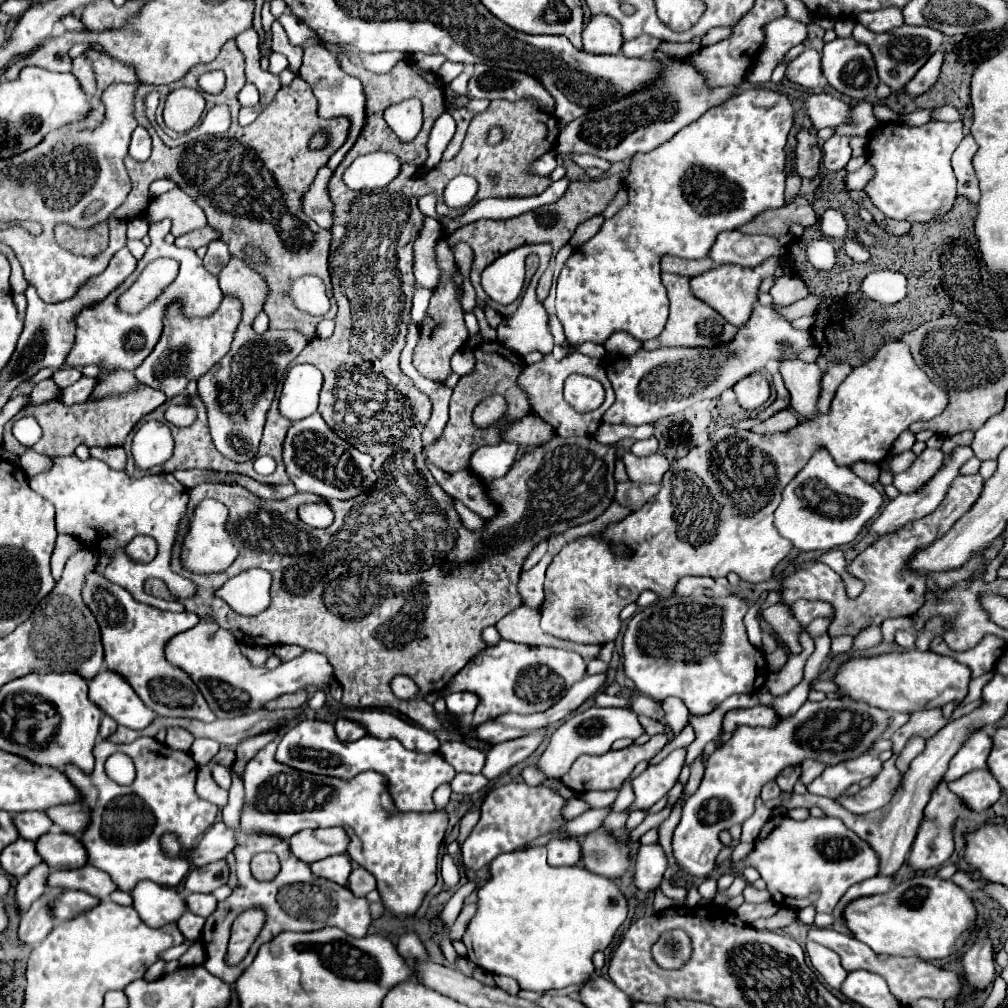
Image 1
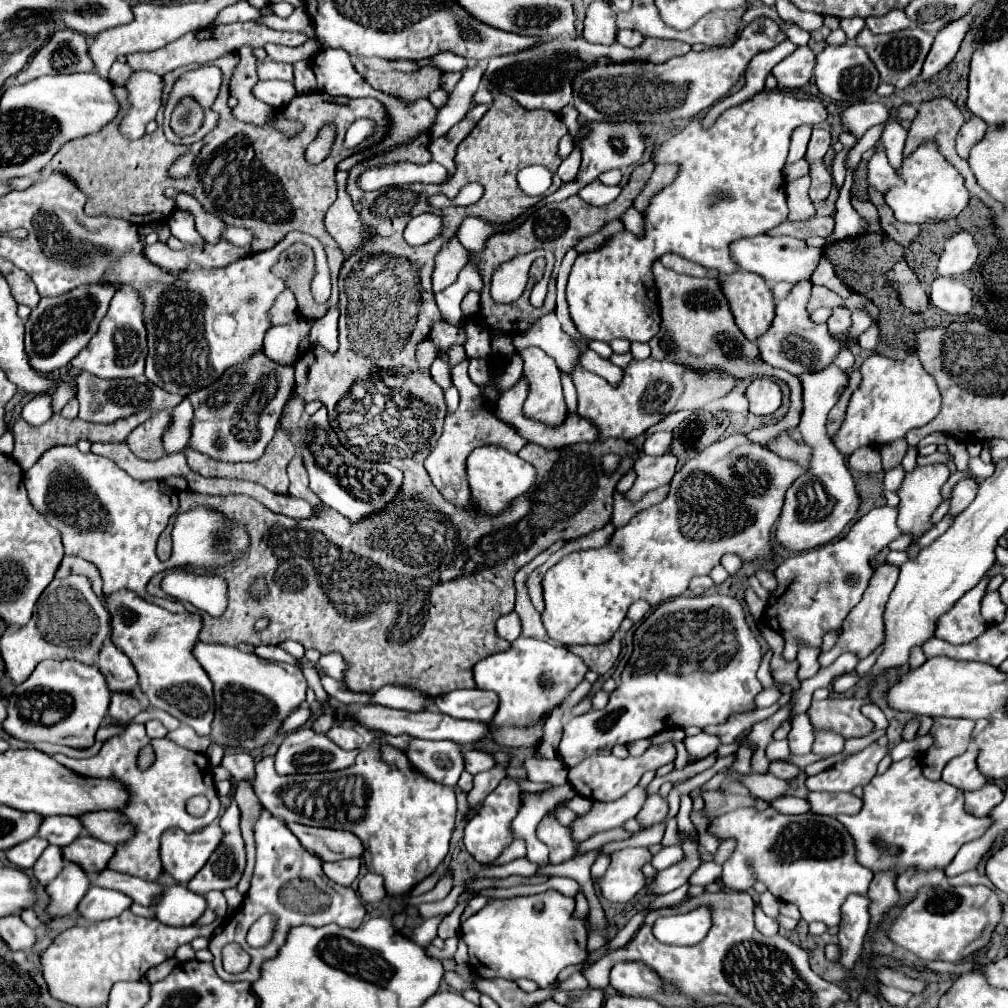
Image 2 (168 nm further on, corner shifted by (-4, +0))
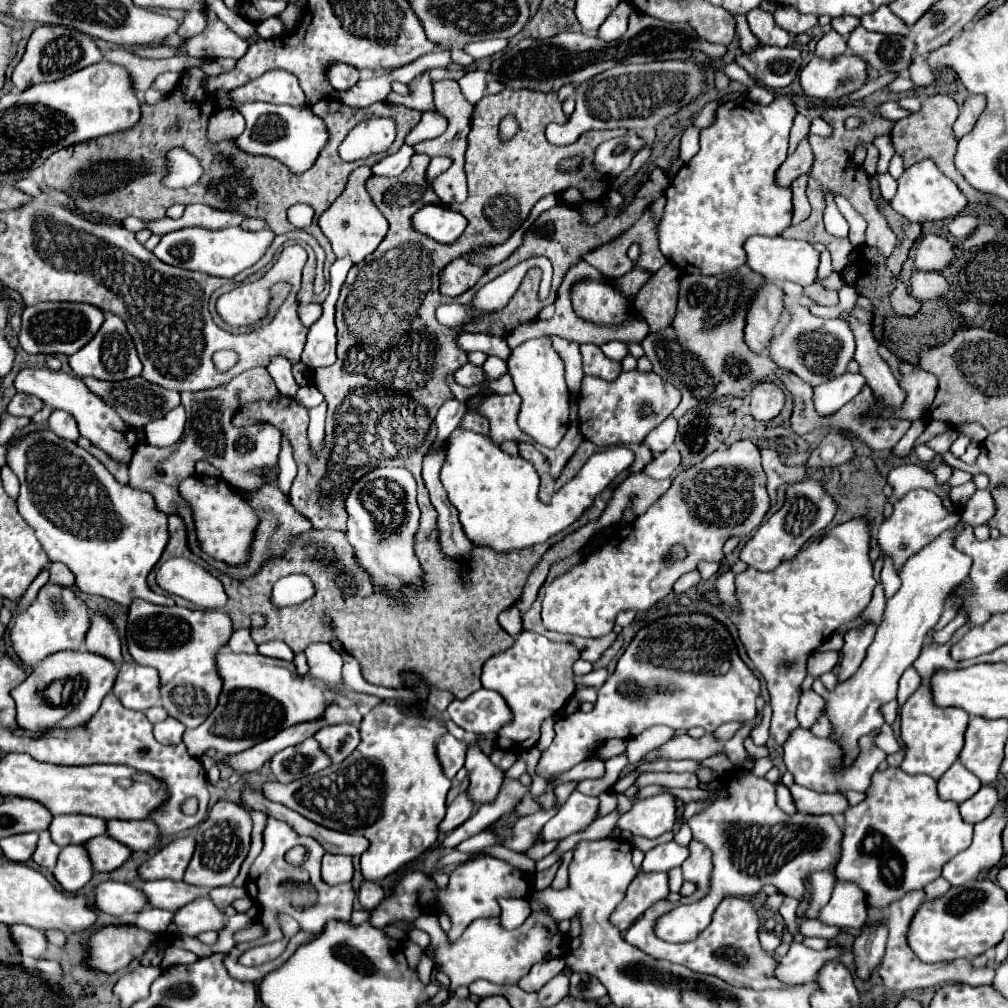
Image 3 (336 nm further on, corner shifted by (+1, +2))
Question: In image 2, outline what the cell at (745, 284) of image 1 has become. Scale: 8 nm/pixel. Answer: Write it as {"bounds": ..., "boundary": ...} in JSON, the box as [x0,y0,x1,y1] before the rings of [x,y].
{"bounds":[722,272,774,342],"boundary":[[[736,272],[722,278],[722,290],[732,306],[738,328],[756,342],[774,320],[774,294],[762,276]]]}

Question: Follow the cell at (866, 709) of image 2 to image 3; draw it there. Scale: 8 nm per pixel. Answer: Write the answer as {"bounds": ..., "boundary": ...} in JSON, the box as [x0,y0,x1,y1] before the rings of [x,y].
{"bounds":[875,723,901,754],"boundary":[[[884,723],[881,726],[881,734],[875,738],[875,742],[877,742],[877,746],[879,748],[883,748],[885,750],[885,754],[893,754],[893,752],[897,752],[901,746],[899,746],[899,742],[895,740],[895,736],[893,736],[893,730],[891,730],[891,726],[887,723]]]}

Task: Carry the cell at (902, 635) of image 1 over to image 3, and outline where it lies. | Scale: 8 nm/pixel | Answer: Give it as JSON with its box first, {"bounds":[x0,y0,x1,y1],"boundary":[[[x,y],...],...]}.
{"bounds":[897,666,921,706],"boundary":[[[910,666],[905,670],[899,680],[899,687],[897,692],[897,702],[899,702],[899,706],[911,696],[919,688],[919,684],[921,684],[921,676],[919,676],[919,672],[913,667]]]}

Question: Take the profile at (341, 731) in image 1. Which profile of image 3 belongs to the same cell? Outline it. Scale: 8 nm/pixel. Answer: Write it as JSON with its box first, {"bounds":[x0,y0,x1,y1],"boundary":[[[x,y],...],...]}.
{"bounds":[315,724,361,764],"boundary":[[[335,724],[335,726],[323,726],[315,734],[321,748],[329,754],[333,764],[345,760],[361,742],[359,730],[355,724]]]}

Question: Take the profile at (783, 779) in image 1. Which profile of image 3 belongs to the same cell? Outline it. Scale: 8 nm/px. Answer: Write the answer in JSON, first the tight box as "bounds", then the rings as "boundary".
{"bounds":[783,728,885,792],"boundary":[[[795,728],[787,742],[783,744],[785,748],[785,764],[787,770],[795,776],[795,782],[799,786],[805,786],[815,792],[847,792],[847,790],[867,790],[871,782],[871,774],[877,770],[877,766],[885,760],[885,752],[877,748],[873,736],[863,736],[859,740],[859,754],[851,762],[851,766],[845,764],[843,760],[843,750],[839,742],[829,742],[825,738],[813,736],[805,728]]]}

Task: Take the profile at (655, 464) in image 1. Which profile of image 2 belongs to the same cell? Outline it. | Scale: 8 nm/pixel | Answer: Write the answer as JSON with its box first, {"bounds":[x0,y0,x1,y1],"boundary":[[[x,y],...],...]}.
{"bounds":[626,454,676,502],"boundary":[[[664,454],[664,456],[640,456],[634,464],[634,472],[638,474],[634,486],[628,490],[626,498],[630,502],[638,502],[646,492],[656,490],[664,484],[670,484],[674,472],[676,472],[676,456],[672,454]]]}

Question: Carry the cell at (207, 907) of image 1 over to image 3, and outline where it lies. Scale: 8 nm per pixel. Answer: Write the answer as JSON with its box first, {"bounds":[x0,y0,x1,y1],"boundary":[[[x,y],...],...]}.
{"bounds":[209,886,247,908],"boundary":[[[223,886],[223,888],[211,888],[211,890],[209,890],[209,898],[215,902],[217,908],[225,908],[225,906],[229,906],[233,900],[245,898],[245,896],[247,896],[245,888]]]}

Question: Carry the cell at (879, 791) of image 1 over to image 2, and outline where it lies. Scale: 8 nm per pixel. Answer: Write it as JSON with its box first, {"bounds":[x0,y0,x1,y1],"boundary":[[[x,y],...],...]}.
{"bounds":[806,792,862,814],"boundary":[[[808,792],[806,796],[810,810],[816,814],[858,814],[862,808],[862,800],[854,794],[828,794],[828,792]]]}

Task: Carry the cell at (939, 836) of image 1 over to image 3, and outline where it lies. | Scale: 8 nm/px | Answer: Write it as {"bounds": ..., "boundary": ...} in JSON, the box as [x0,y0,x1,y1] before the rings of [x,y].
{"bounds":[879,890,995,992],"boundary":[[[911,890],[907,892],[901,900],[891,902],[891,906],[887,906],[887,928],[889,928],[889,940],[887,940],[887,952],[885,958],[881,962],[879,974],[883,978],[883,984],[887,990],[891,992],[905,992],[905,990],[913,990],[913,988],[929,988],[929,986],[937,986],[943,982],[963,982],[969,986],[983,986],[983,984],[993,984],[995,978],[995,968],[991,966],[983,966],[983,968],[975,968],[971,964],[971,960],[959,958],[953,962],[935,962],[935,964],[927,964],[921,962],[913,950],[907,946],[907,922],[911,922],[911,914],[915,914],[915,910],[919,908],[919,904],[925,900],[925,892],[923,890]]]}

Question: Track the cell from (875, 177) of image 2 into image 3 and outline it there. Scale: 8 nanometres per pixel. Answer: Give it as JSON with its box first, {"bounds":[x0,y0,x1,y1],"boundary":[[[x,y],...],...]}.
{"bounds":[877,174,897,200],"boundary":[[[877,174],[877,180],[879,180],[879,188],[881,188],[881,196],[885,200],[891,200],[897,192],[897,180],[891,178],[891,174]]]}

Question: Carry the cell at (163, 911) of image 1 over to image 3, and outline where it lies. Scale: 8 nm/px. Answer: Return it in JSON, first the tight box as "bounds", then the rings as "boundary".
{"bounds":[173,898,225,936],"boundary":[[[197,898],[173,912],[173,924],[183,936],[197,936],[207,930],[225,928],[221,910],[209,898]]]}

